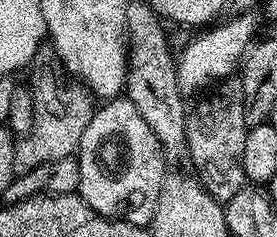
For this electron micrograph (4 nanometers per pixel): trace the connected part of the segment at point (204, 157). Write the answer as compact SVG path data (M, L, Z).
M227 78L219 87L221 88L216 95L191 108L187 114L186 136L190 143L194 166L197 170L204 171L204 182L210 195L218 202L225 203L248 181L243 173L243 153L249 127L244 113L241 78Z

